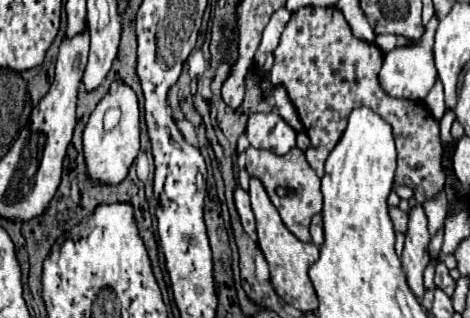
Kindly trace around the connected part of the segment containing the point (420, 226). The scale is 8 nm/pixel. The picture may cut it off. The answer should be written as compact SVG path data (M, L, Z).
M416 206L410 210L410 222L406 232L406 244L402 252L402 268L408 278L408 286L414 292L418 300L424 296L424 284L422 284L422 272L430 262L430 232L426 228L426 214L422 206Z

